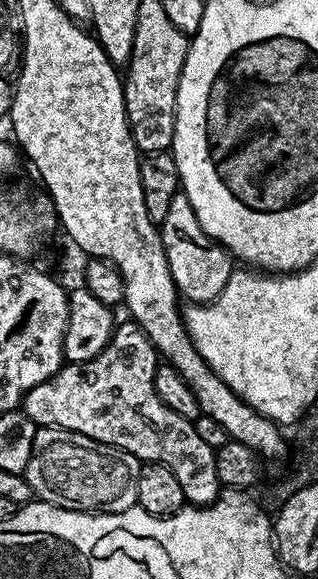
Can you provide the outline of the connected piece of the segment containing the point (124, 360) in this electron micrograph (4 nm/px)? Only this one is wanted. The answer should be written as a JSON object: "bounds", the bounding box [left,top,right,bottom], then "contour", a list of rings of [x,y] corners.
{"bounds":[21,322,221,506],"contour":[[[134,322],[116,323],[115,332],[97,358],[80,364],[64,363],[55,375],[45,382],[33,386],[33,390],[23,393],[21,411],[39,428],[64,428],[77,434],[85,434],[102,444],[125,450],[141,462],[164,464],[173,470],[177,482],[183,487],[183,498],[188,505],[206,506],[219,499],[221,485],[215,469],[215,449],[201,442],[194,423],[184,420],[181,414],[169,410],[153,386],[155,370],[161,357],[151,345],[151,340]]]}

